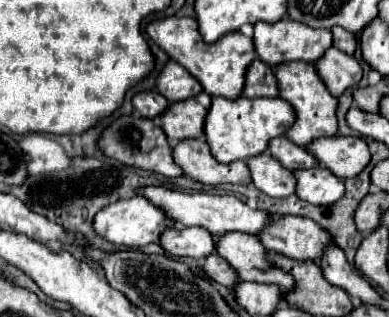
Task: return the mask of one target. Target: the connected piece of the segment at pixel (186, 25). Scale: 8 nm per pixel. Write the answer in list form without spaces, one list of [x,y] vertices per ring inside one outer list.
[[[171,16],[153,20],[147,26],[147,34],[159,48],[163,48],[175,62],[179,62],[183,68],[187,68],[201,84],[203,90],[209,96],[221,96],[227,100],[235,100],[243,96],[243,80],[247,74],[247,68],[255,60],[255,46],[253,38],[243,36],[241,32],[231,32],[223,36],[223,40],[217,40],[215,44],[205,44],[199,36],[199,26],[195,18],[187,16]]]

